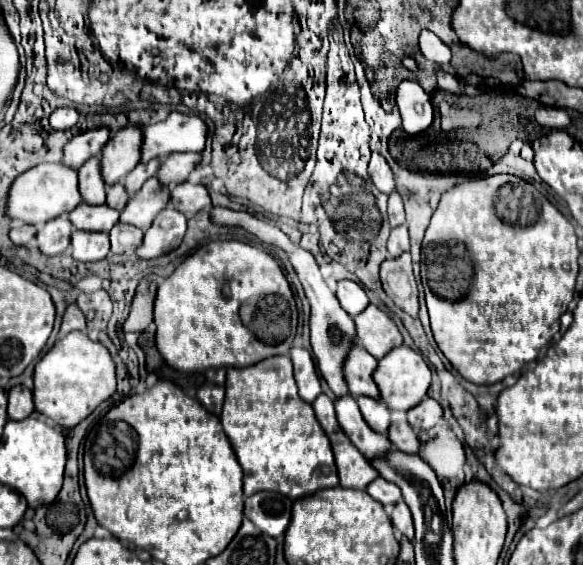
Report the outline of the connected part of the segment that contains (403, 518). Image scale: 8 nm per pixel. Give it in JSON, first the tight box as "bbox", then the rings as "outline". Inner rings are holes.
{"bbox":[392,502,414,540],"outline":[[[398,502],[398,506],[394,506],[392,524],[402,536],[406,536],[408,540],[414,540],[414,524],[412,524],[412,518],[410,518],[410,510],[404,502]]]}

